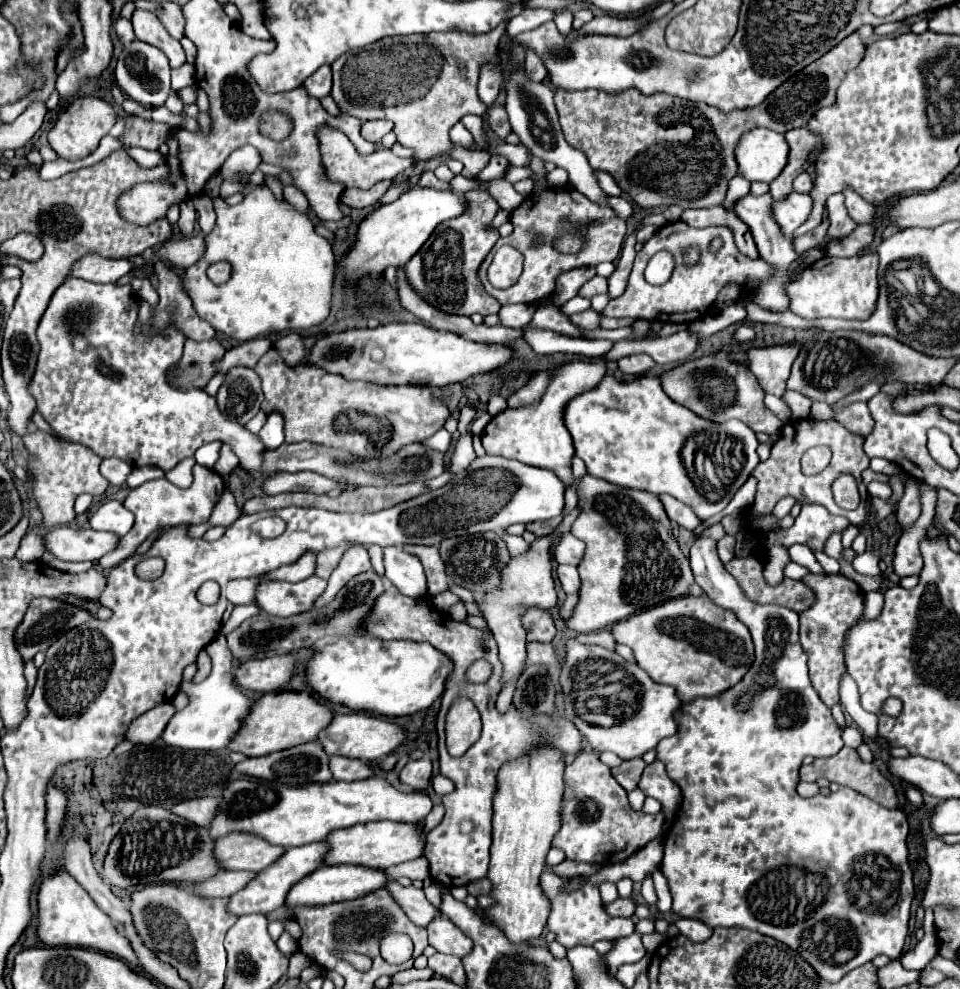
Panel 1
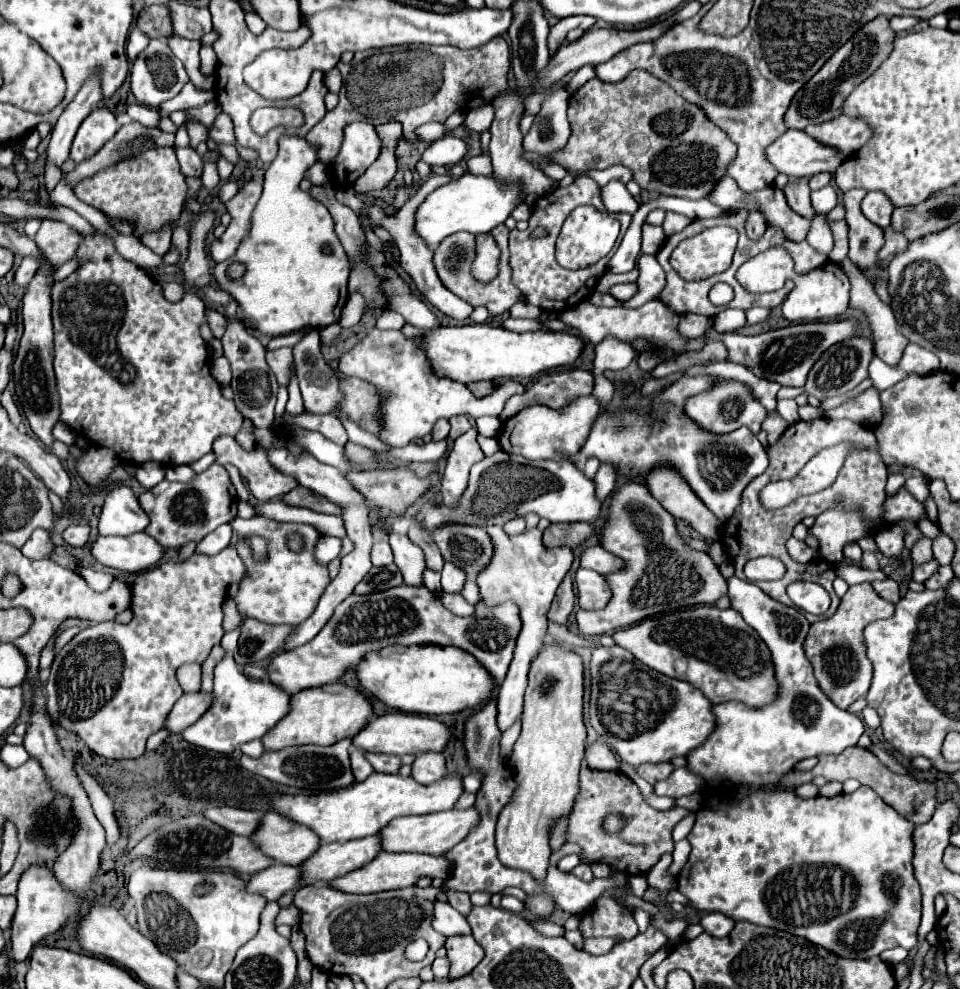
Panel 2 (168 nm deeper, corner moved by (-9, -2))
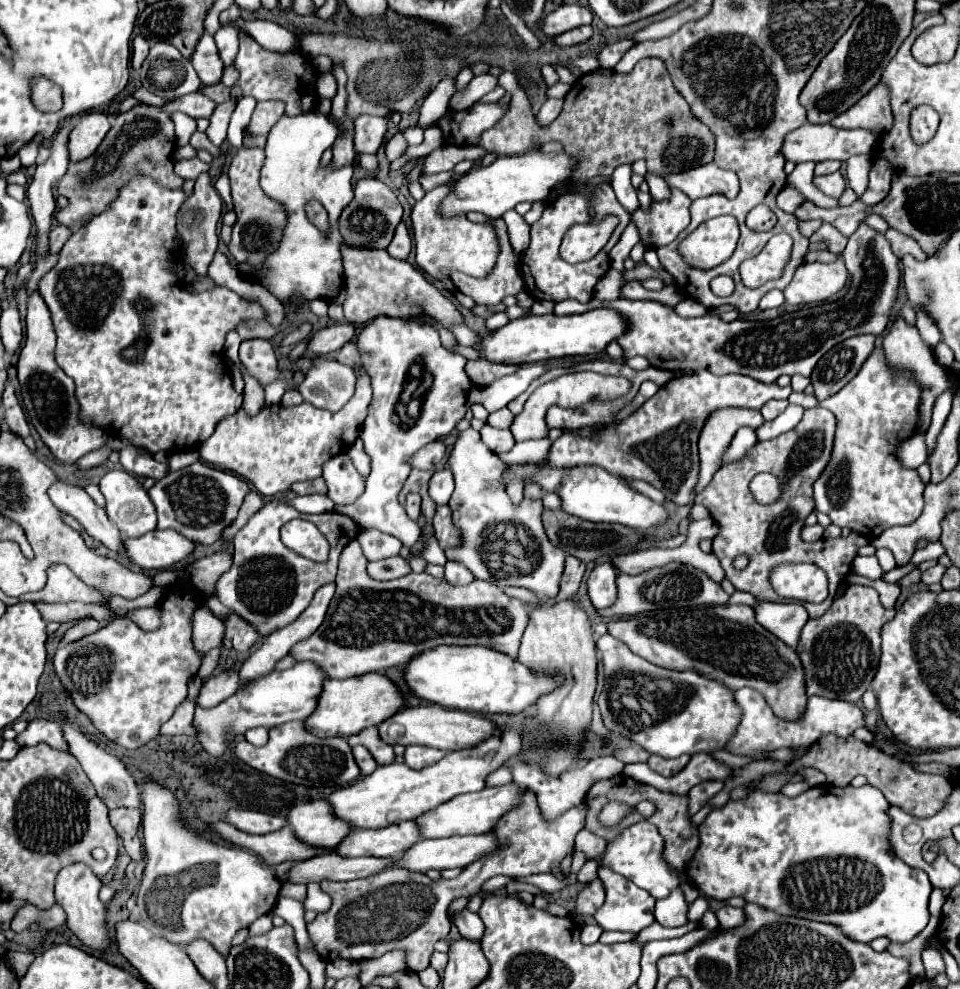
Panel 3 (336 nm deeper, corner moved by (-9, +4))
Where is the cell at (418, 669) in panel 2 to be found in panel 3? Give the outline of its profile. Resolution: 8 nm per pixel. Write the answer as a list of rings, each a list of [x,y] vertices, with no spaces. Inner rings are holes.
[[[435,646],[417,654],[403,668],[403,678],[407,688],[421,700],[445,708],[485,714],[519,714],[561,682],[559,676],[535,676],[521,662],[485,646]]]

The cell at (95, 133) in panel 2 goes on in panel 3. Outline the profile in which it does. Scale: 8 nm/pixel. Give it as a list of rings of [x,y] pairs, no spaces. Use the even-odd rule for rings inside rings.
[[[91,110],[77,116],[75,126],[69,134],[69,158],[73,162],[89,158],[97,146],[103,142],[111,124],[105,112]]]

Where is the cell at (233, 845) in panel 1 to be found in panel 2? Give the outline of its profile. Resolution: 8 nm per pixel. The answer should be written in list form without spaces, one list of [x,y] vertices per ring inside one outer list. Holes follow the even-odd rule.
[[[267,812],[259,832],[251,838],[271,856],[283,864],[303,864],[321,846],[321,838],[307,826],[281,816],[279,812]]]

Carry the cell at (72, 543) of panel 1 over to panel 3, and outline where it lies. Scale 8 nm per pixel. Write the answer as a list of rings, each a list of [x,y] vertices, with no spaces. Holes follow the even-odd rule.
[[[153,530],[143,538],[123,538],[127,558],[145,570],[167,570],[181,562],[195,542],[183,538],[175,530]]]

